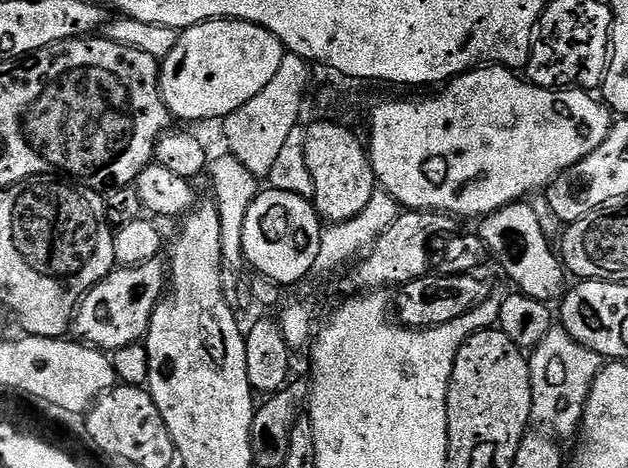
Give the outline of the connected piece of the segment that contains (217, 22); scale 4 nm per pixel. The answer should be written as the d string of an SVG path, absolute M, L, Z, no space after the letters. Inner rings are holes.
M215 19L181 30L176 47L160 65L166 109L171 118L182 121L226 118L268 86L286 54L282 41L256 23Z

